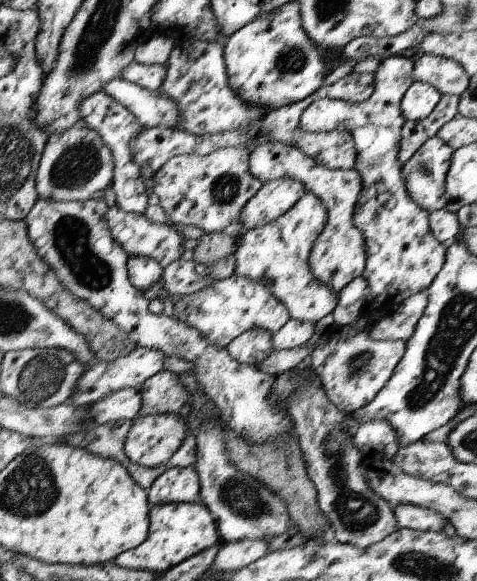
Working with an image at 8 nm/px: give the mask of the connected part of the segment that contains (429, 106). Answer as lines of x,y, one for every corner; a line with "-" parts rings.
414,81
401,100
401,111
407,121
422,120
434,110
442,93
433,86

